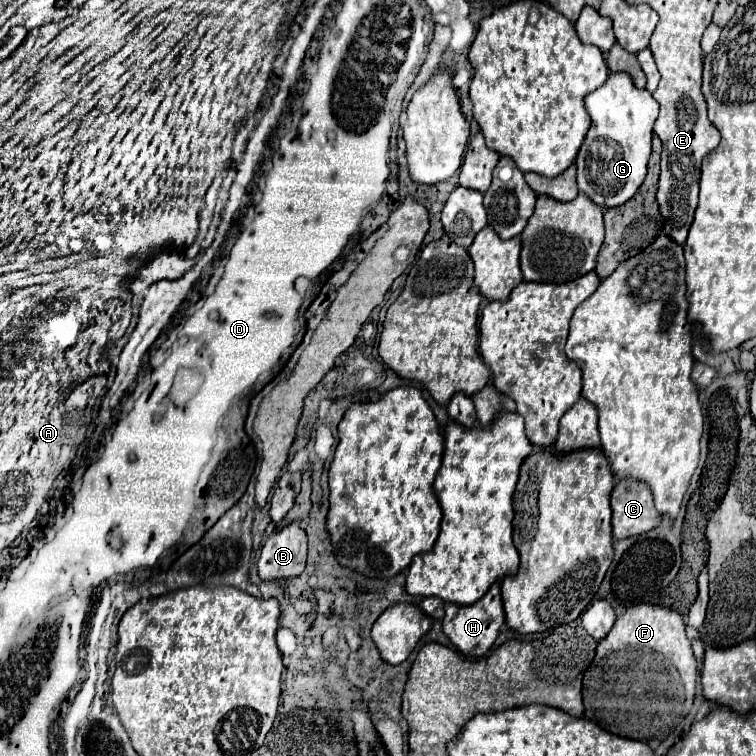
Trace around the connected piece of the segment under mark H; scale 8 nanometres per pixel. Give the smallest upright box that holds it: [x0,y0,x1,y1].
[442,580,504,656]

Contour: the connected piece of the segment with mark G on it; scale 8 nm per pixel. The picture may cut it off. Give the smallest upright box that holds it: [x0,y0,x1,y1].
[576,72,658,206]

